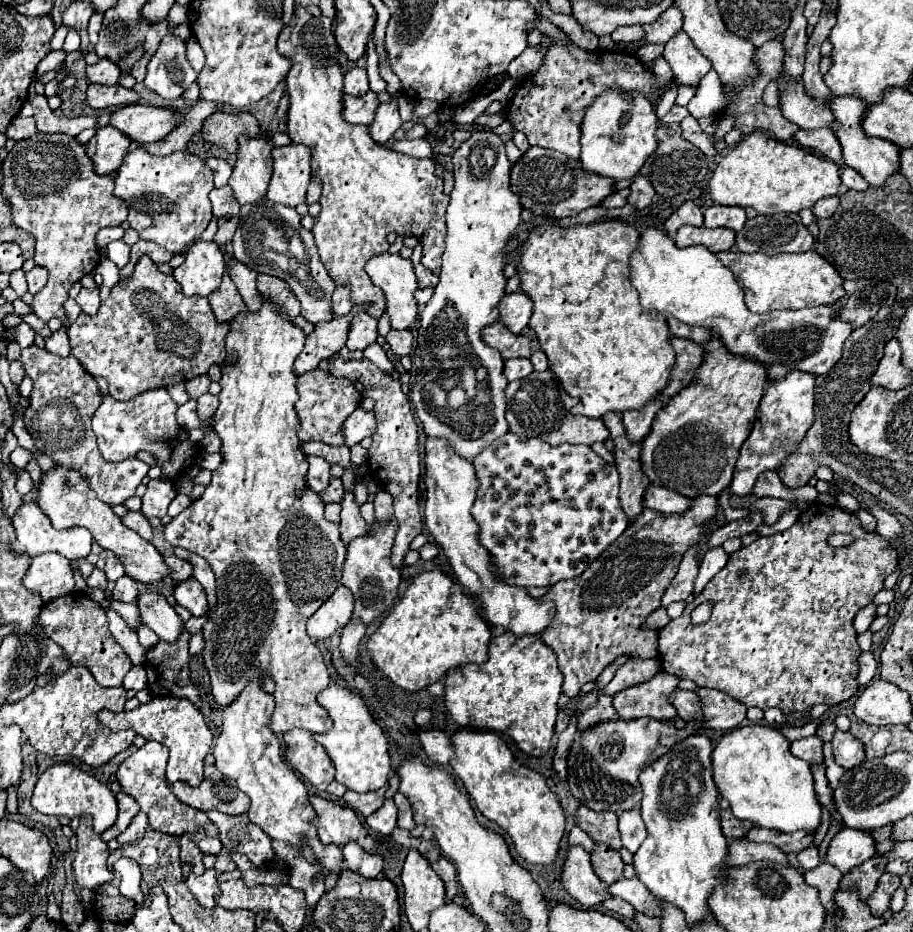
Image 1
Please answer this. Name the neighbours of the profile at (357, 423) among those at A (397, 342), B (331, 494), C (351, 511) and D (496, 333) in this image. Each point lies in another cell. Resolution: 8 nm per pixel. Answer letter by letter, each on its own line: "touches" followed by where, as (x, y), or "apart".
A: apart
B: apart
C: apart
D: apart

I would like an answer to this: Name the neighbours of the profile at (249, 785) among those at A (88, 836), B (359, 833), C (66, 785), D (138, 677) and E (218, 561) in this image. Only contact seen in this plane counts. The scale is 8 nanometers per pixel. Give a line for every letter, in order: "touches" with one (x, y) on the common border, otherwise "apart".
A: apart
B: touches (315, 826)
C: apart
D: apart
E: touches (271, 718)

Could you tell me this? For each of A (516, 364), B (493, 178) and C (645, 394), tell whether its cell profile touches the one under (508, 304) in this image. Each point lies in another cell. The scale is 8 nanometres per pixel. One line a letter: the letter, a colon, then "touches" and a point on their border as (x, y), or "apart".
A: apart
B: touches (497, 307)
C: touches (532, 305)

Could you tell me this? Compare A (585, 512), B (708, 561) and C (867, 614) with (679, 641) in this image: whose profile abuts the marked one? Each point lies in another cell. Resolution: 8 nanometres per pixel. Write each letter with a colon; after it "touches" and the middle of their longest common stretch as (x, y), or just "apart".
A: apart
B: touches (713, 576)
C: touches (855, 616)

